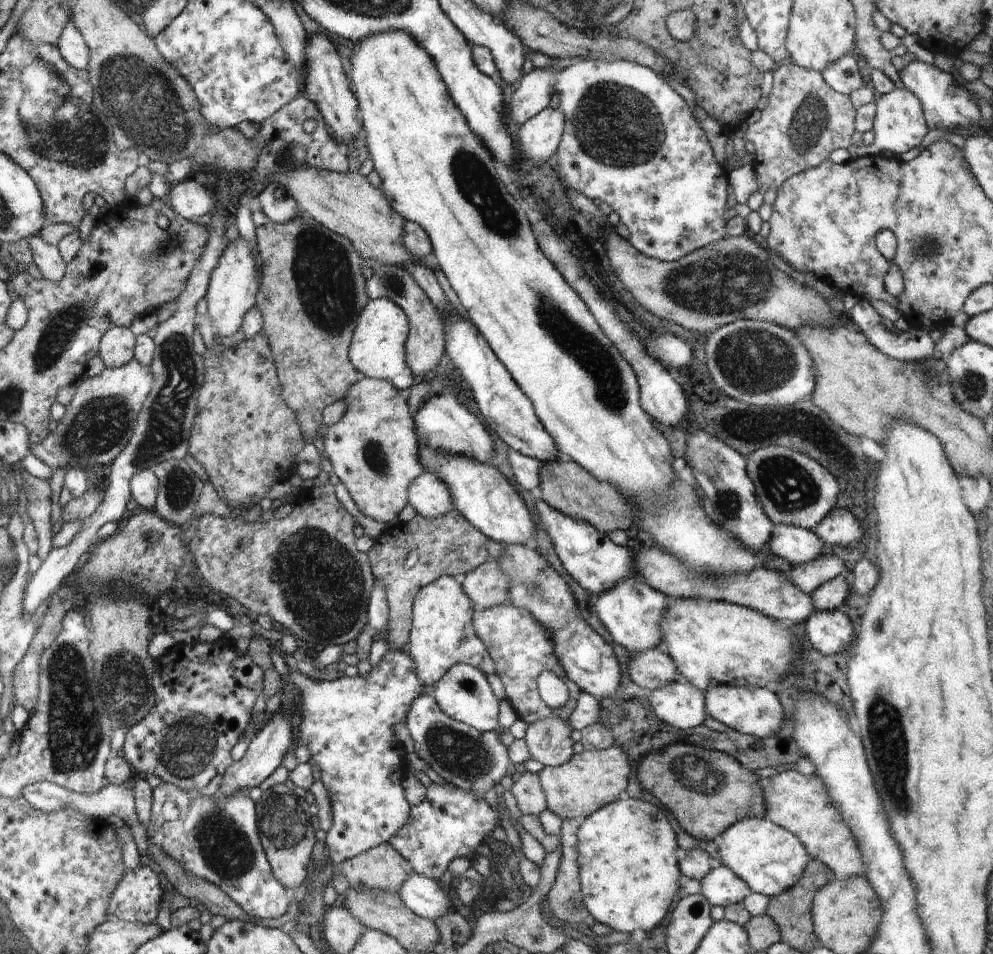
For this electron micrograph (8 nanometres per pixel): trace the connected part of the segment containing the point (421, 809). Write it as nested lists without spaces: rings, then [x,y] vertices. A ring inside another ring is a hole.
[[[435,782],[430,786],[429,797],[421,804],[412,806],[411,822],[402,831],[398,831],[387,844],[398,849],[407,858],[415,873],[438,881],[456,856],[468,859],[468,856],[474,854],[474,848],[482,842],[484,834],[492,832],[494,836],[494,830],[502,827],[502,824],[500,816],[494,812],[496,809],[492,809],[484,796],[474,788],[449,790],[446,785]]]

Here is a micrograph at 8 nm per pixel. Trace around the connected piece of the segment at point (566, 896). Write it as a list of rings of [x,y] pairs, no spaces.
[[[564,819],[561,825],[562,858],[560,870],[548,896],[548,908],[554,917],[568,924],[585,924],[592,928],[596,924],[590,912],[584,908],[578,870],[577,833],[580,821]]]

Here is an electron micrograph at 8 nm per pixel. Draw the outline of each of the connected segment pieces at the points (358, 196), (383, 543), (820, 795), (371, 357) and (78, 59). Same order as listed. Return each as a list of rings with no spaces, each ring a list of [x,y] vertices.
[[[303,165],[294,168],[287,174],[272,174],[277,180],[276,187],[283,192],[290,194],[296,206],[304,214],[326,226],[331,232],[338,233],[339,236],[347,237],[355,245],[355,252],[362,256],[364,260],[374,260],[377,266],[397,265],[404,266],[408,262],[416,261],[412,254],[405,248],[402,242],[402,231],[406,227],[406,221],[399,213],[391,208],[390,202],[386,198],[383,190],[374,188],[366,176],[359,172],[338,173],[335,171],[320,170],[314,166]]]
[[[456,509],[438,518],[415,515],[409,522],[388,525],[367,553],[374,578],[386,592],[389,608],[386,632],[388,651],[405,649],[412,628],[413,601],[422,588],[428,583],[435,583],[441,576],[461,578],[487,563],[491,558],[486,544],[488,538]]]
[[[796,770],[778,772],[776,775],[762,781],[762,796],[764,796],[764,819],[788,830],[800,840],[805,852],[812,858],[824,862],[835,878],[847,880],[852,876],[864,877],[866,868],[862,856],[858,854],[858,844],[840,812],[832,806],[826,794],[822,780],[816,775],[804,776]]]
[[[385,297],[372,300],[359,317],[355,339],[350,348],[351,364],[366,378],[389,381],[398,390],[412,388],[416,381],[406,363],[406,341],[409,335],[410,322],[402,308]]]
[[[73,21],[67,25],[56,46],[61,50],[67,64],[80,71],[88,70],[90,50]]]

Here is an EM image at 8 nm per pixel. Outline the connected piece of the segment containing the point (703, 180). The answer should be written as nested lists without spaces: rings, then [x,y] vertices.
[[[584,58],[573,64],[567,63],[567,66],[556,74],[552,88],[554,88],[554,93],[559,95],[558,108],[562,110],[562,116],[564,116],[564,133],[558,149],[547,163],[558,177],[562,178],[561,184],[566,189],[578,190],[594,202],[606,202],[610,205],[612,211],[620,217],[620,221],[628,228],[628,232],[630,232],[628,240],[631,245],[635,246],[635,249],[652,259],[673,262],[691,255],[692,252],[699,251],[700,248],[707,247],[708,244],[717,243],[725,238],[726,218],[724,212],[726,212],[726,200],[728,200],[728,180],[724,178],[724,170],[714,160],[710,142],[708,142],[704,130],[700,128],[694,112],[690,110],[690,106],[684,102],[682,96],[678,96],[654,72],[654,69],[628,60],[590,60],[590,58]]]

